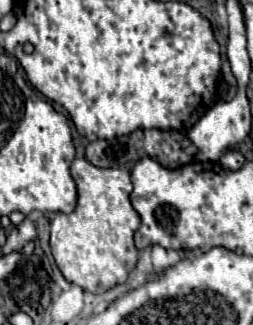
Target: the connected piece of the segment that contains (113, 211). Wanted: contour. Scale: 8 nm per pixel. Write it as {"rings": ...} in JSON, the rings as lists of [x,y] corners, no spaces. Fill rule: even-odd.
{"rings":[[[74,159],[70,165],[70,173],[78,187],[78,201],[72,213],[52,215],[52,255],[58,269],[70,283],[76,283],[90,293],[104,293],[106,289],[124,283],[138,259],[134,231],[140,227],[140,215],[130,203],[130,171],[100,169],[94,167],[88,159]]]}

